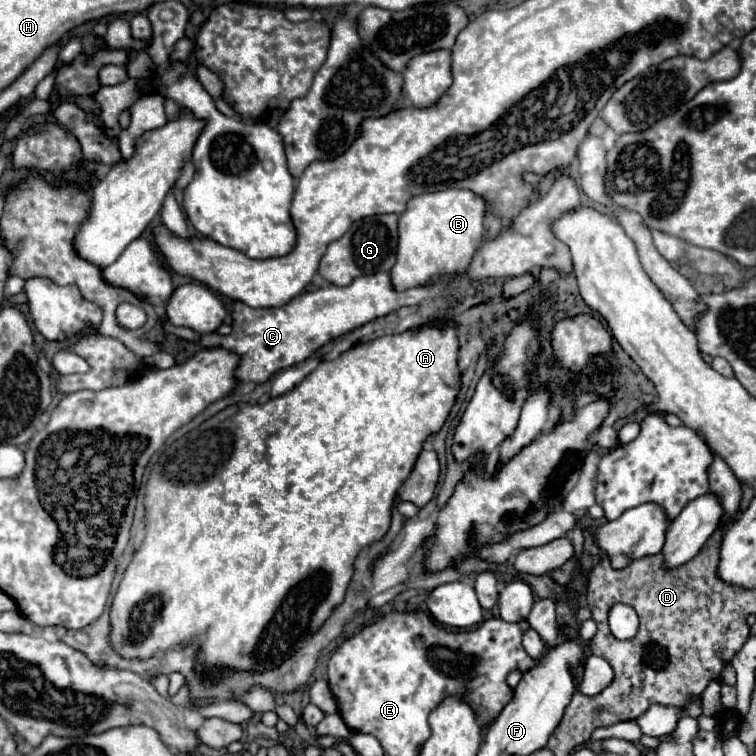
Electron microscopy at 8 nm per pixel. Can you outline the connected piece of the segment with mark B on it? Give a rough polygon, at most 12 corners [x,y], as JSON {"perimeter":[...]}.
{"perimeter":[[470,189],[412,197],[390,271],[402,291],[464,273],[482,241]]}

